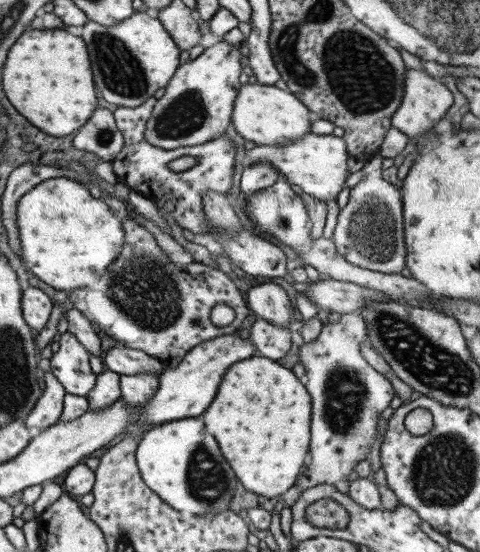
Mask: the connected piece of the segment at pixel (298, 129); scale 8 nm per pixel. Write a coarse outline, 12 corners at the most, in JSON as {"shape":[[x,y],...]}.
{"shape":[[238,88],[230,122],[241,138],[284,145],[315,115],[289,91]]}

